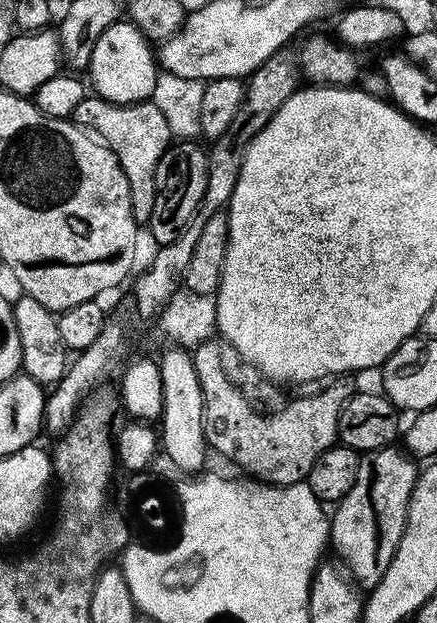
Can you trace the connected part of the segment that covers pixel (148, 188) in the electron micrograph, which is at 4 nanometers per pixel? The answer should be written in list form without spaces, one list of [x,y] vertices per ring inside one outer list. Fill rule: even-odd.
[[[87,95],[83,103],[75,107],[71,120],[74,125],[88,127],[113,150],[127,175],[133,218],[139,223],[148,223],[157,194],[157,168],[174,140],[166,116],[151,100],[140,101],[134,105],[120,105],[104,101],[102,97],[96,95]]]

